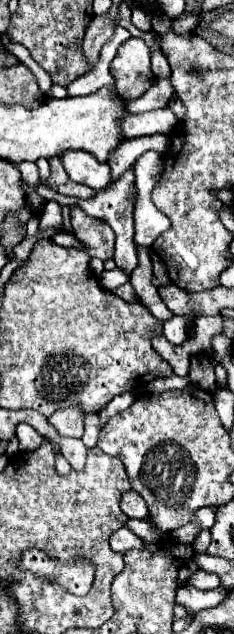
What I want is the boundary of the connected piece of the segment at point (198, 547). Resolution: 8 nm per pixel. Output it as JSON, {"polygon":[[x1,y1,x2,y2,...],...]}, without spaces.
{"polygon":[[203,529,198,537,192,543,194,551,198,554,204,554,207,552,207,547,211,542,211,537,209,537,209,529]]}

